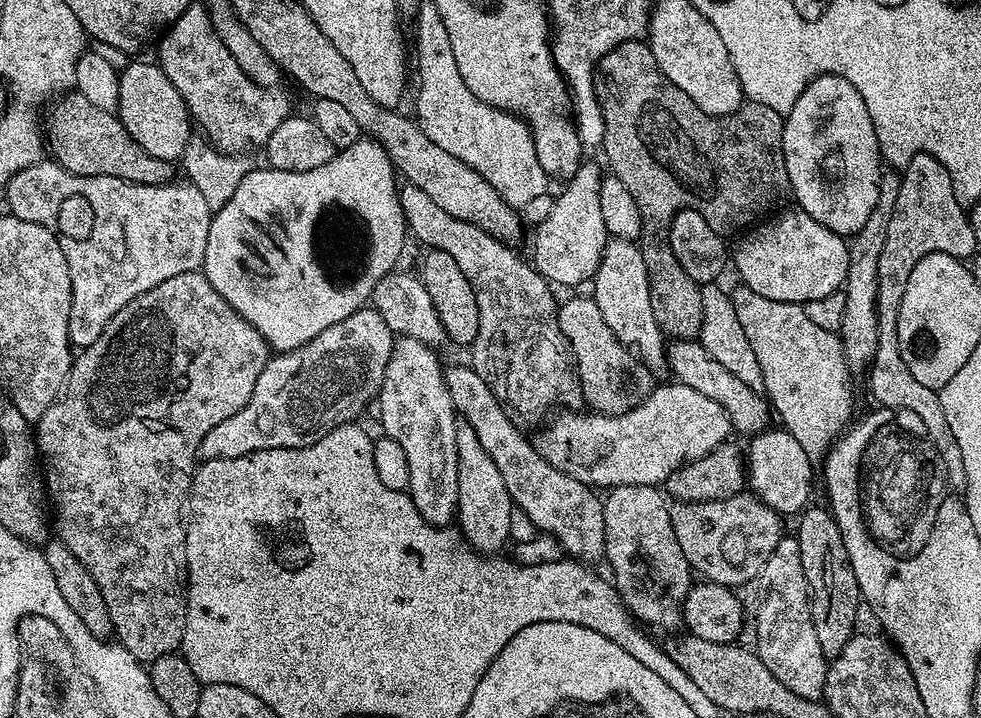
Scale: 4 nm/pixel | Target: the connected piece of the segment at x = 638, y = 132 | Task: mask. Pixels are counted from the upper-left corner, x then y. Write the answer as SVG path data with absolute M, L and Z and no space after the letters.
M644 40L622 42L597 62L594 94L598 98L604 123L602 153L612 167L609 168L611 175L616 176L626 190L630 190L630 198L634 198L634 206L638 206L638 214L642 214L638 247L642 262L646 262L654 322L658 322L669 341L695 340L702 330L701 285L696 284L694 278L682 270L678 258L674 258L674 250L670 246L670 226L676 215L687 208L710 221L755 221L767 217L780 206L775 204L789 199L786 158L782 150L784 116L770 110L770 106L751 102L741 104L739 110L729 116L711 116L698 110L694 101L683 90L678 90L666 74L662 74Z

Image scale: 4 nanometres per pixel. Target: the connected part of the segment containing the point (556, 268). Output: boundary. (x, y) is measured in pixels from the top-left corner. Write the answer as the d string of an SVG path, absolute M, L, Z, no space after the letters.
M581 163L580 169L563 185L560 193L555 193L554 203L546 222L535 225L532 236L532 256L530 263L545 280L553 285L587 285L596 275L602 262L604 248L609 235L606 222L602 222L602 209L598 203L598 190L602 171L596 164Z

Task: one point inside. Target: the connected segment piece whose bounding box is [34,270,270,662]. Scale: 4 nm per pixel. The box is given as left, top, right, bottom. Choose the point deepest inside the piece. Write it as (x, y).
(119, 447)

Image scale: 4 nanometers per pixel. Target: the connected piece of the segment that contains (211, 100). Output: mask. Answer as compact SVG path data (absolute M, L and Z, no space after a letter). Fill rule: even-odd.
M193 2L159 37L160 69L182 94L195 127L205 132L207 143L220 152L240 154L251 144L263 146L293 111L283 87L263 88L243 72L211 24L208 9ZM161 39L161 40L160 40ZM292 108L292 109L291 109ZM208 135L208 136L207 136Z

